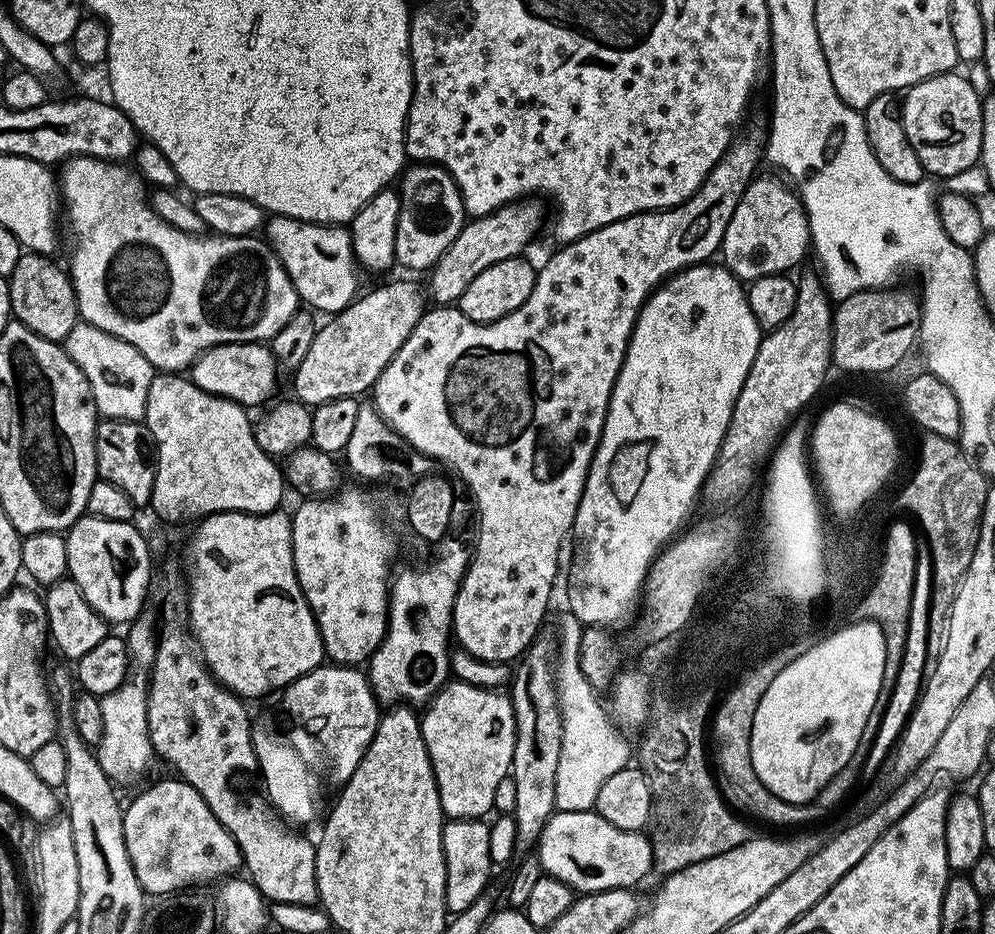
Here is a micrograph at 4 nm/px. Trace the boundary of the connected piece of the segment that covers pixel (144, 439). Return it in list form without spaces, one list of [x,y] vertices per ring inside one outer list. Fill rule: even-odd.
[[[101,419],[96,425],[96,471],[99,479],[114,482],[134,506],[151,505],[156,461],[147,424],[138,420]]]

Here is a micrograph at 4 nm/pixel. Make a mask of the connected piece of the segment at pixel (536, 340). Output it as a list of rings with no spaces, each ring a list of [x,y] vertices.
[[[748,132],[743,136],[743,134],[737,135],[733,139],[732,145],[724,151],[724,156],[716,165],[712,167],[712,172],[704,180],[703,186],[700,187],[695,194],[691,196],[686,202],[682,202],[676,208],[661,208],[654,212],[639,212],[633,216],[627,216],[622,218],[618,222],[610,222],[610,226],[602,226],[598,230],[594,230],[590,234],[586,234],[582,238],[578,238],[572,244],[566,244],[560,247],[557,247],[555,250],[556,253],[545,262],[544,265],[539,265],[538,271],[536,273],[536,281],[534,282],[534,290],[530,290],[530,298],[526,298],[526,302],[522,302],[522,306],[518,306],[518,310],[514,310],[510,314],[506,314],[502,318],[498,318],[492,324],[479,324],[474,322],[470,318],[466,318],[466,314],[460,312],[459,307],[456,306],[432,306],[425,311],[424,316],[418,322],[417,326],[414,327],[413,333],[410,334],[406,342],[402,343],[402,348],[394,354],[393,360],[382,370],[382,374],[378,377],[377,382],[370,389],[370,400],[371,403],[375,404],[378,414],[387,422],[393,430],[401,438],[404,439],[406,444],[409,444],[414,452],[421,452],[422,455],[428,457],[429,461],[436,462],[436,460],[441,460],[448,468],[453,468],[454,471],[460,475],[460,480],[462,483],[468,487],[468,492],[472,495],[472,500],[476,503],[476,545],[471,545],[470,548],[470,559],[468,562],[468,568],[464,572],[464,577],[460,579],[460,589],[456,595],[456,601],[452,607],[452,631],[454,633],[454,640],[463,651],[474,654],[474,658],[479,660],[489,660],[495,664],[503,664],[505,662],[515,661],[517,658],[523,657],[524,653],[527,652],[528,647],[531,646],[532,641],[536,639],[538,633],[541,631],[542,625],[540,623],[544,620],[544,615],[548,612],[548,599],[552,596],[552,587],[556,584],[556,571],[560,568],[560,547],[564,544],[564,539],[569,539],[570,533],[572,531],[572,523],[576,517],[576,511],[580,505],[580,499],[584,493],[584,483],[588,477],[588,471],[592,465],[592,459],[596,453],[596,447],[600,441],[600,435],[604,429],[604,423],[606,422],[606,414],[608,413],[608,403],[612,397],[612,391],[614,390],[614,382],[618,378],[620,373],[620,367],[624,361],[624,355],[628,349],[628,343],[632,337],[632,331],[636,325],[636,319],[638,314],[642,310],[642,306],[648,300],[648,297],[668,279],[669,276],[675,276],[677,272],[684,271],[685,268],[692,267],[693,264],[702,264],[713,259],[712,255],[717,255],[720,252],[720,243],[724,241],[724,235],[726,234],[726,226],[730,226],[730,218],[734,214],[734,210],[738,206],[738,202],[742,198],[742,194],[748,189],[749,182],[757,175],[760,160],[762,164],[762,153],[766,148],[766,140],[763,135],[760,136],[756,132]]]

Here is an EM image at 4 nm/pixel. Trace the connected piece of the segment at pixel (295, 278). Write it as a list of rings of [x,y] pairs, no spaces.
[[[272,214],[267,217],[262,232],[282,262],[286,274],[290,274],[294,290],[309,309],[335,314],[356,300],[361,273],[354,254],[352,233],[347,227],[311,224],[308,220]]]

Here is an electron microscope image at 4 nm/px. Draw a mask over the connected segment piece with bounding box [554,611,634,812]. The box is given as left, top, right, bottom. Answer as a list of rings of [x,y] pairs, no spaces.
[[[565,611],[558,627],[558,659],[554,665],[556,669],[556,693],[560,699],[560,713],[562,714],[562,754],[558,754],[558,778],[554,786],[554,802],[558,812],[590,812],[596,807],[598,790],[602,785],[618,774],[618,770],[629,767],[634,756],[634,748],[628,745],[623,731],[614,723],[609,709],[600,705],[601,698],[596,689],[586,680],[579,665],[579,644],[582,633],[580,619],[573,612]]]

